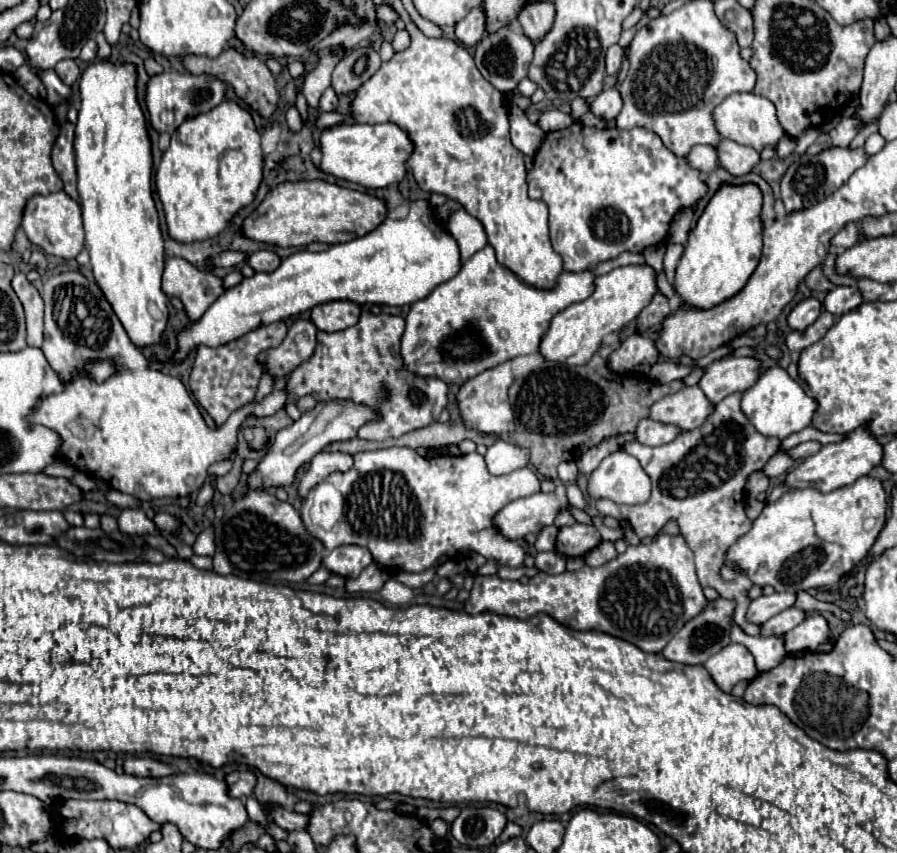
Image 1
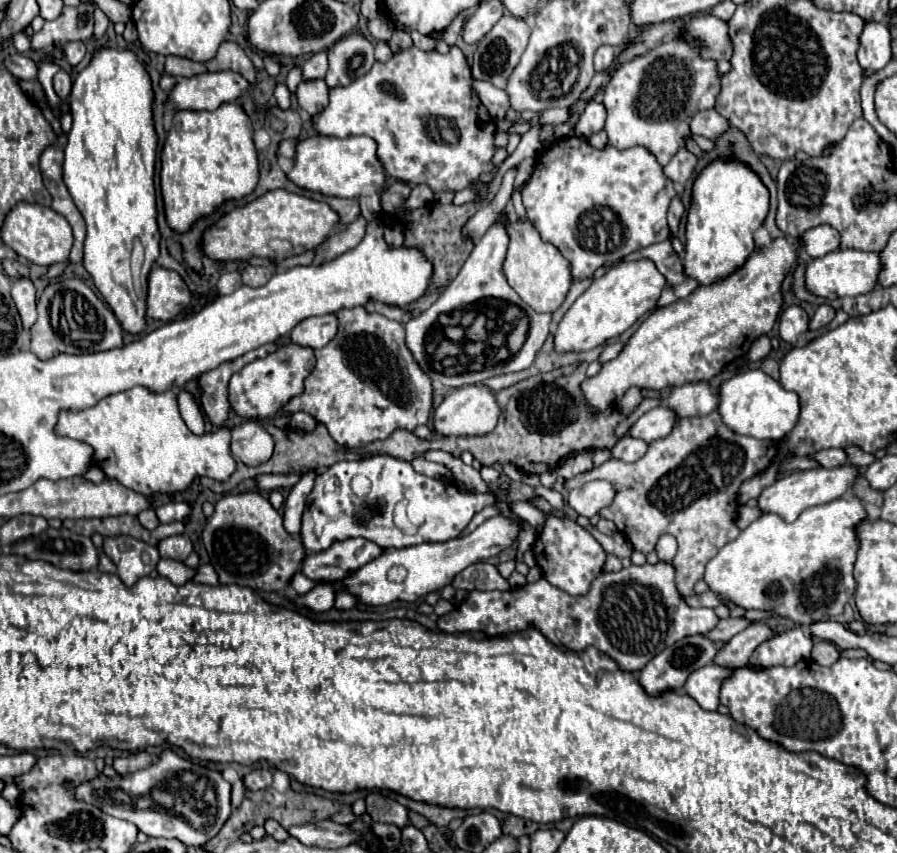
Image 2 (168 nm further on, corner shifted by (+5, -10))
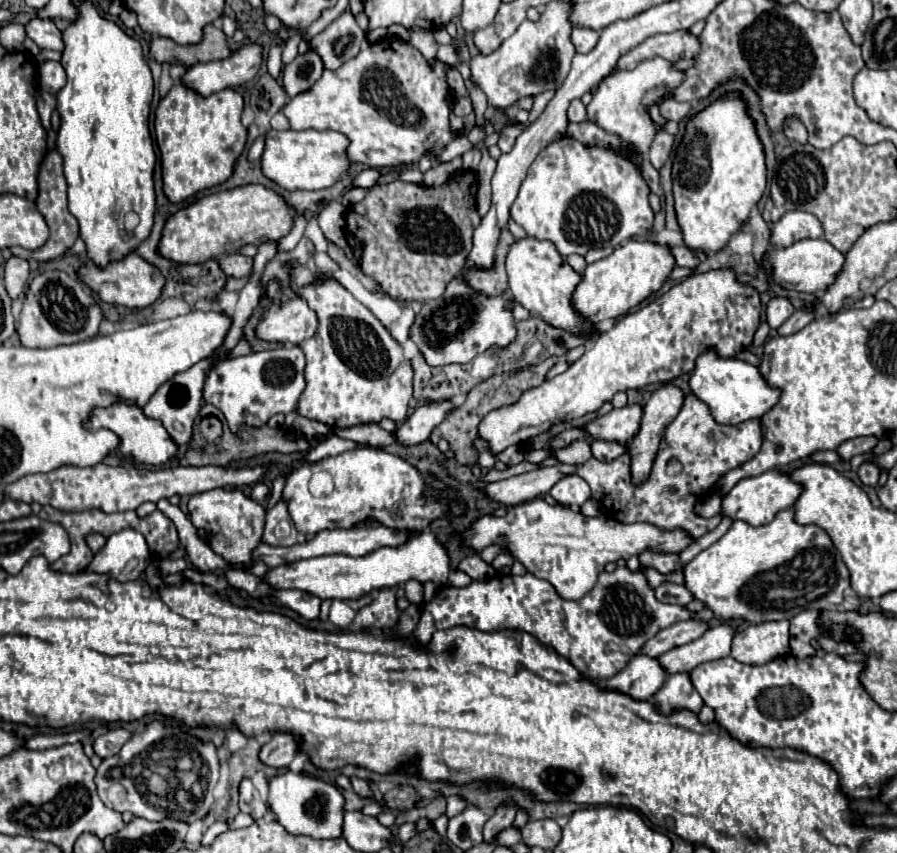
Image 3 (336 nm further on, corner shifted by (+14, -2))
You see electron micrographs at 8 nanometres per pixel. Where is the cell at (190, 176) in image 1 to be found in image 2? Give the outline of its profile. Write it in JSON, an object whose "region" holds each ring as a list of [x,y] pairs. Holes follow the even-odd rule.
{"region":[[[227,102],[213,112],[177,112],[161,152],[161,198],[173,232],[187,232],[199,218],[211,216],[223,202],[251,194],[259,180],[251,122],[241,106]]]}

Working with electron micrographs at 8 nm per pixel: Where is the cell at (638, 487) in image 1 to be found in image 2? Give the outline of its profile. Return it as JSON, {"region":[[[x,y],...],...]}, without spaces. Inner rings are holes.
{"region":[[[593,480],[593,482],[585,482],[579,488],[573,488],[569,492],[567,502],[577,514],[581,514],[585,518],[591,518],[601,508],[611,506],[615,494],[617,494],[617,488],[611,482],[607,482],[607,480]]]}

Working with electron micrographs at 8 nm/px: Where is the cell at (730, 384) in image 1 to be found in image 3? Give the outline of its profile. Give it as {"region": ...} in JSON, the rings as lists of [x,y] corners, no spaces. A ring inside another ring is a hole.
{"region":[[[664,384],[660,386],[656,392],[652,392],[652,398],[648,400],[648,404],[642,408],[642,420],[640,420],[640,428],[638,432],[624,444],[626,450],[630,452],[632,456],[632,462],[630,462],[630,476],[632,476],[632,484],[644,484],[650,476],[650,470],[652,470],[652,464],[654,464],[654,458],[658,454],[658,446],[660,446],[660,440],[662,440],[662,434],[666,430],[666,426],[676,418],[676,414],[680,412],[682,408],[682,400],[684,400],[684,394],[680,388],[672,386],[672,384]]]}

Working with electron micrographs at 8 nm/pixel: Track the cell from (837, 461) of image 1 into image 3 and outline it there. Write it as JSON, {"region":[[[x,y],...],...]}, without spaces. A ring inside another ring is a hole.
{"region":[[[770,470],[764,472],[760,476],[752,476],[752,478],[744,478],[740,480],[724,498],[722,498],[722,516],[730,518],[732,522],[736,520],[744,520],[750,526],[764,526],[770,520],[774,520],[774,516],[780,510],[792,508],[794,502],[798,500],[802,492],[800,484],[794,484],[786,474],[782,474],[780,470]]]}

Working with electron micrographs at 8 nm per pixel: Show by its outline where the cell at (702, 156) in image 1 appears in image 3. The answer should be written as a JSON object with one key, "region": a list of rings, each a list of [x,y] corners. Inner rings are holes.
{"region":[[[662,130],[656,132],[656,136],[654,136],[652,144],[650,144],[650,152],[648,152],[648,158],[650,158],[650,162],[652,162],[654,168],[662,168],[662,164],[670,156],[672,144],[674,144],[674,136],[672,134],[662,132]]]}

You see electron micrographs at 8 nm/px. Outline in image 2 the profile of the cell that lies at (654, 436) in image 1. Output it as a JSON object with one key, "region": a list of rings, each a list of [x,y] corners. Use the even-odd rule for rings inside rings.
{"region":[[[623,436],[619,440],[619,444],[615,444],[615,448],[611,448],[611,452],[613,452],[613,458],[619,458],[623,462],[635,462],[645,456],[647,448],[649,448],[649,444],[641,438]]]}

